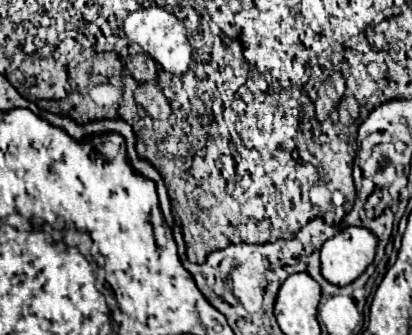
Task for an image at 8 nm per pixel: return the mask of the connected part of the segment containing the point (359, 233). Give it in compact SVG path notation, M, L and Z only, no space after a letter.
M348 226L322 244L322 274L330 284L346 286L372 264L376 236L362 226Z

